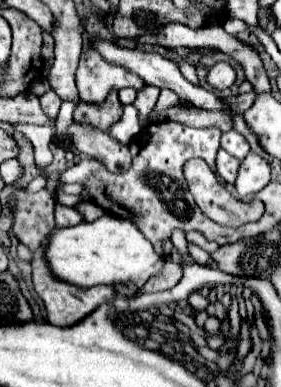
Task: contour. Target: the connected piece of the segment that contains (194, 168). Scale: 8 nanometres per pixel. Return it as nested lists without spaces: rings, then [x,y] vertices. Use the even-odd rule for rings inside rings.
[[[194,158],[184,166],[184,176],[188,182],[188,188],[198,204],[198,208],[216,224],[222,226],[240,226],[240,224],[248,224],[248,222],[256,222],[262,214],[264,214],[264,204],[258,198],[252,198],[250,202],[242,202],[238,198],[234,198],[216,178],[216,174],[210,170],[210,166],[202,160],[202,158]]]

